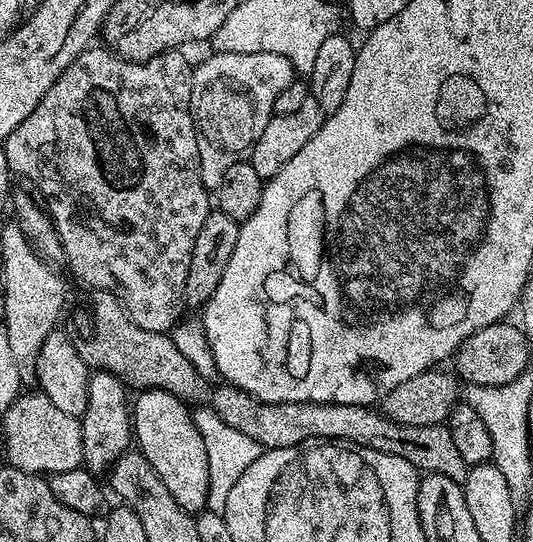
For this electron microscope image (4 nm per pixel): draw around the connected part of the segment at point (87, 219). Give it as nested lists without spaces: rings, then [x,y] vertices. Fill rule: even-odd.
[[[89,47],[78,54],[74,63],[70,63],[70,67],[66,67],[66,71],[62,71],[62,75],[54,83],[54,87],[50,87],[50,91],[46,91],[42,103],[38,103],[38,107],[34,107],[32,114],[18,126],[17,131],[20,133],[20,137],[24,137],[28,141],[28,145],[34,153],[34,175],[30,175],[30,179],[34,177],[38,181],[35,192],[44,208],[48,210],[48,218],[52,220],[58,231],[58,239],[62,243],[64,251],[64,261],[66,265],[69,265],[73,275],[86,284],[93,285],[93,290],[115,295],[131,315],[132,321],[138,323],[138,327],[155,333],[168,333],[176,328],[182,317],[180,312],[186,309],[184,292],[186,291],[186,281],[190,275],[194,241],[212,207],[209,190],[204,188],[200,178],[198,139],[196,138],[196,128],[192,122],[190,87],[192,86],[193,66],[188,65],[187,59],[180,51],[169,51],[151,57],[148,61],[148,77],[156,77],[156,85],[152,85],[152,89],[156,89],[156,93],[152,93],[152,97],[156,97],[156,101],[148,101],[148,105],[156,105],[156,133],[153,134],[152,129],[148,129],[148,133],[136,133],[136,129],[132,129],[132,125],[128,125],[128,117],[124,117],[124,113],[120,113],[120,101],[116,101],[116,88],[114,88],[116,73],[120,73],[120,69],[116,69],[116,65],[124,65],[127,59],[107,47],[96,48]],[[138,189],[142,189],[142,195],[140,195],[142,201],[132,201],[132,193],[136,193]],[[150,195],[152,195],[152,199],[154,199],[154,195],[168,195],[168,197],[164,197],[164,201],[146,201],[146,199],[150,199]]]

